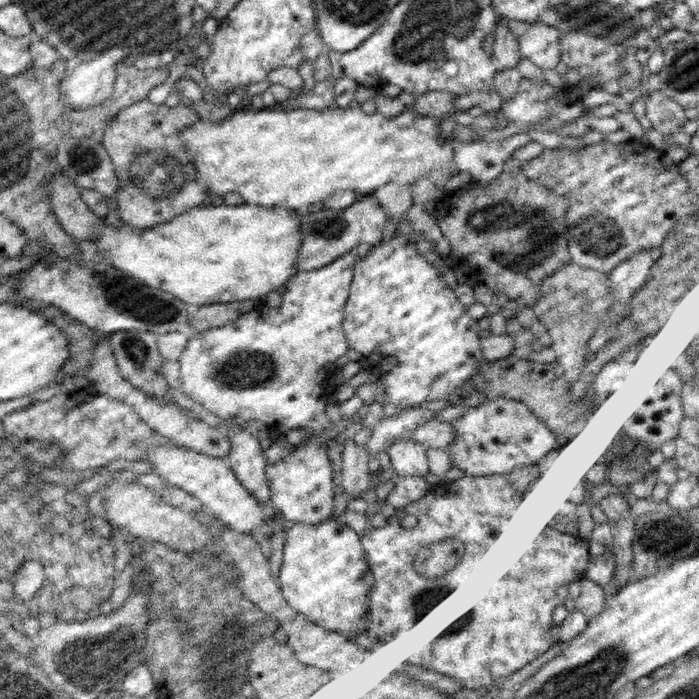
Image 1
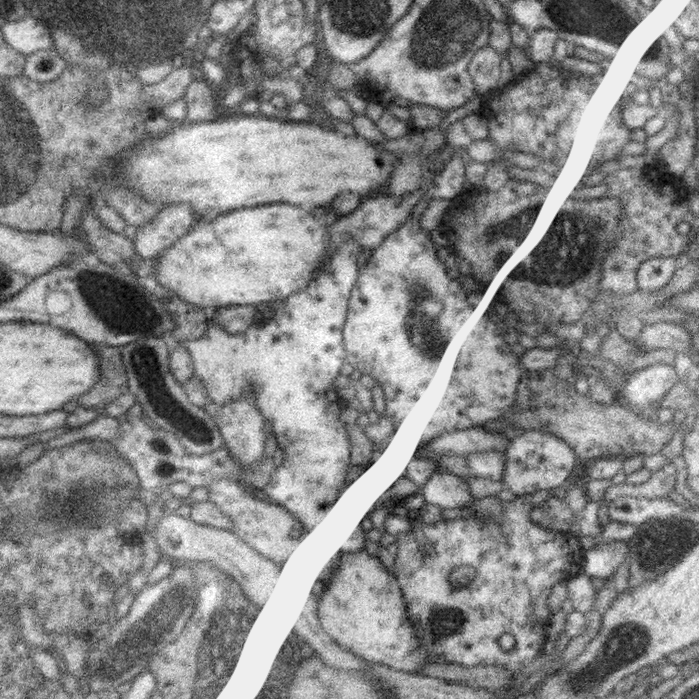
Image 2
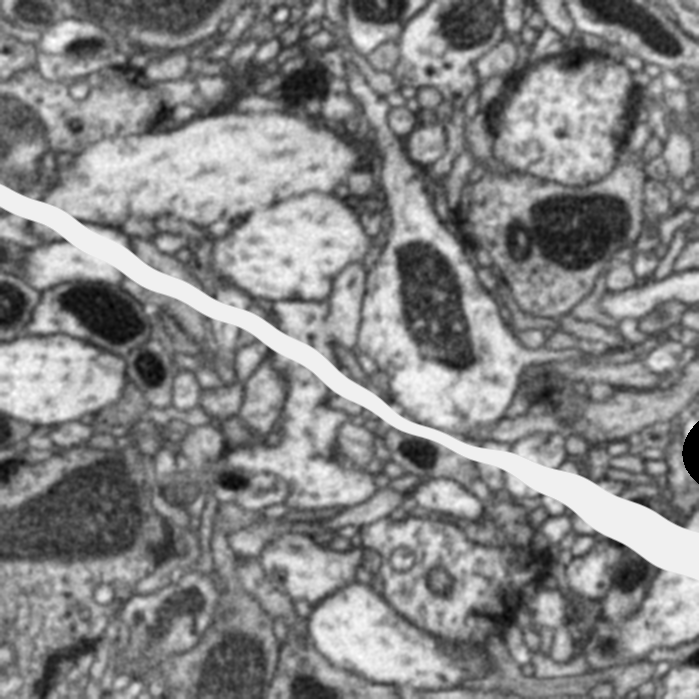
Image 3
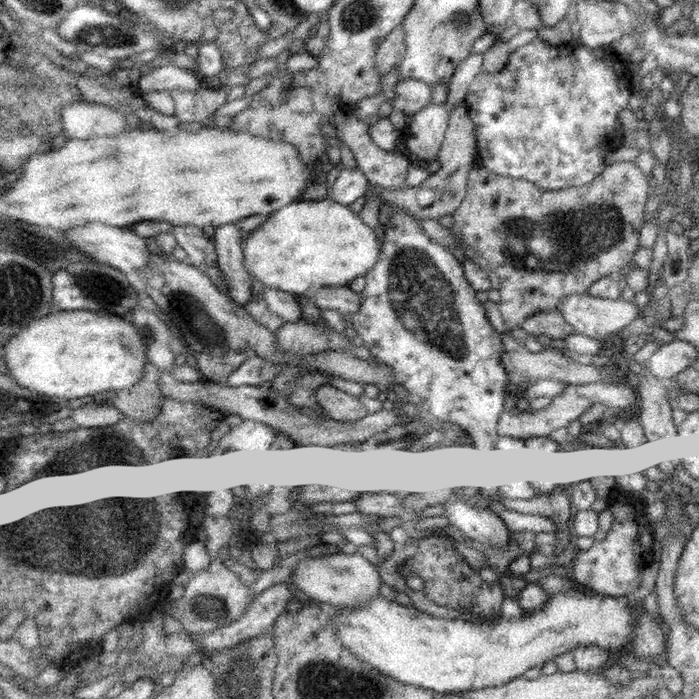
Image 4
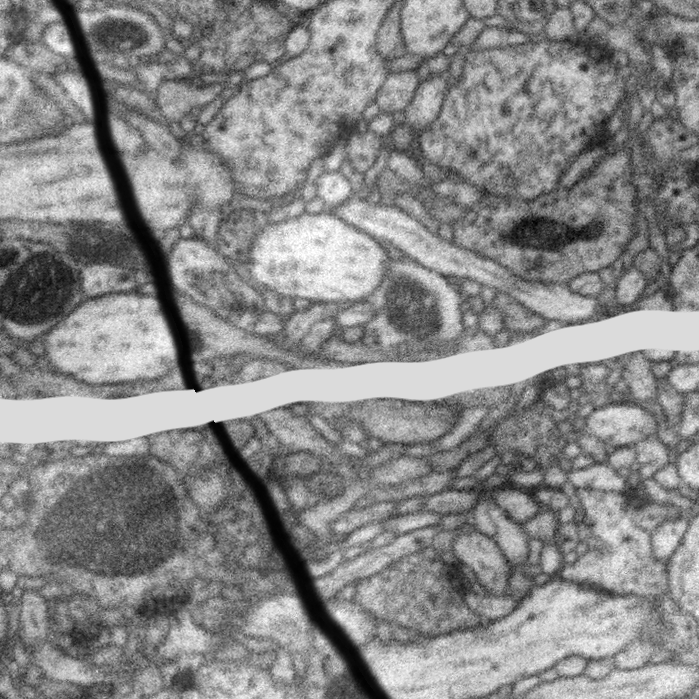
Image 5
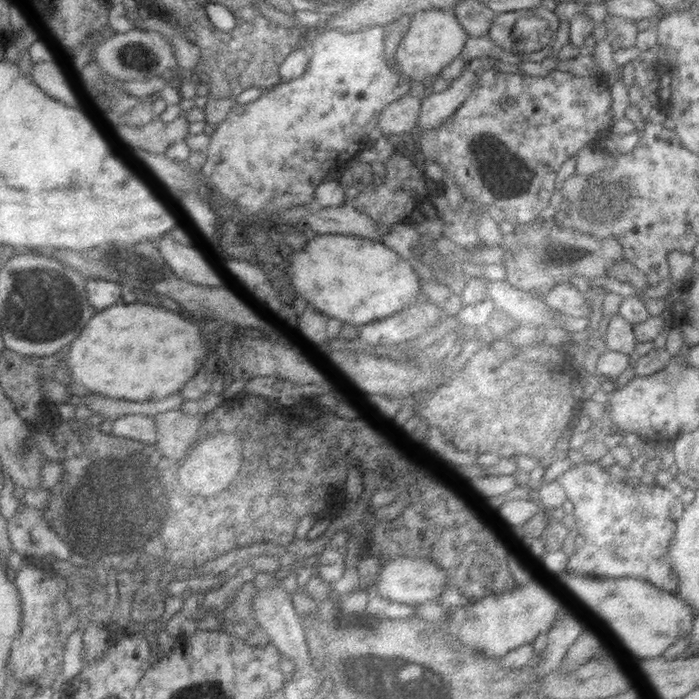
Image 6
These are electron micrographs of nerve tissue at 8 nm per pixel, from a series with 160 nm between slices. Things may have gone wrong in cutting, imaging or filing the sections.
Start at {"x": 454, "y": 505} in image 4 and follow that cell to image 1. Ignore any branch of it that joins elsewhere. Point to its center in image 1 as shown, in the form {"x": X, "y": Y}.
{"x": 408, "y": 459}

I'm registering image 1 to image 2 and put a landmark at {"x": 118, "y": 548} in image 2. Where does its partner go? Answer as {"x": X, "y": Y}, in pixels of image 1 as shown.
{"x": 106, "y": 535}

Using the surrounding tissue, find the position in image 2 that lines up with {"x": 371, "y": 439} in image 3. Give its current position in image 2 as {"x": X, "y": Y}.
{"x": 365, "y": 427}

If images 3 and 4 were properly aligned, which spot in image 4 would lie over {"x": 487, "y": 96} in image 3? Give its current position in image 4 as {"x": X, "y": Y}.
{"x": 476, "y": 97}

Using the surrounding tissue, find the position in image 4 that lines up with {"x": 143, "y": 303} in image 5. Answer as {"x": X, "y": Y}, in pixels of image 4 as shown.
{"x": 121, "y": 316}

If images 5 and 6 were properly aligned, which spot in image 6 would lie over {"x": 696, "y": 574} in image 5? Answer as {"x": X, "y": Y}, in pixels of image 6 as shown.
{"x": 690, "y": 565}

